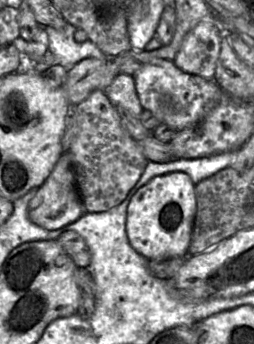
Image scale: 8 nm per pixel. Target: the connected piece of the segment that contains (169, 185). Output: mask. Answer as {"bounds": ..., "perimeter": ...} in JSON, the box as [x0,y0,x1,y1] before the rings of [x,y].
{"bounds":[126,172,195,260],"perimeter":[[[183,172],[156,176],[131,199],[126,218],[126,233],[131,246],[147,260],[188,255],[195,214],[195,185]]]}

